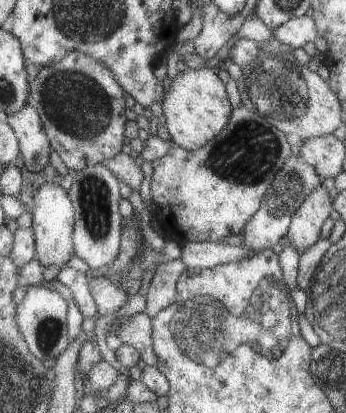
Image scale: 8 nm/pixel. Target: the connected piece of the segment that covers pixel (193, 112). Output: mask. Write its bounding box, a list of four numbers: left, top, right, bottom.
[162,67,234,152]

